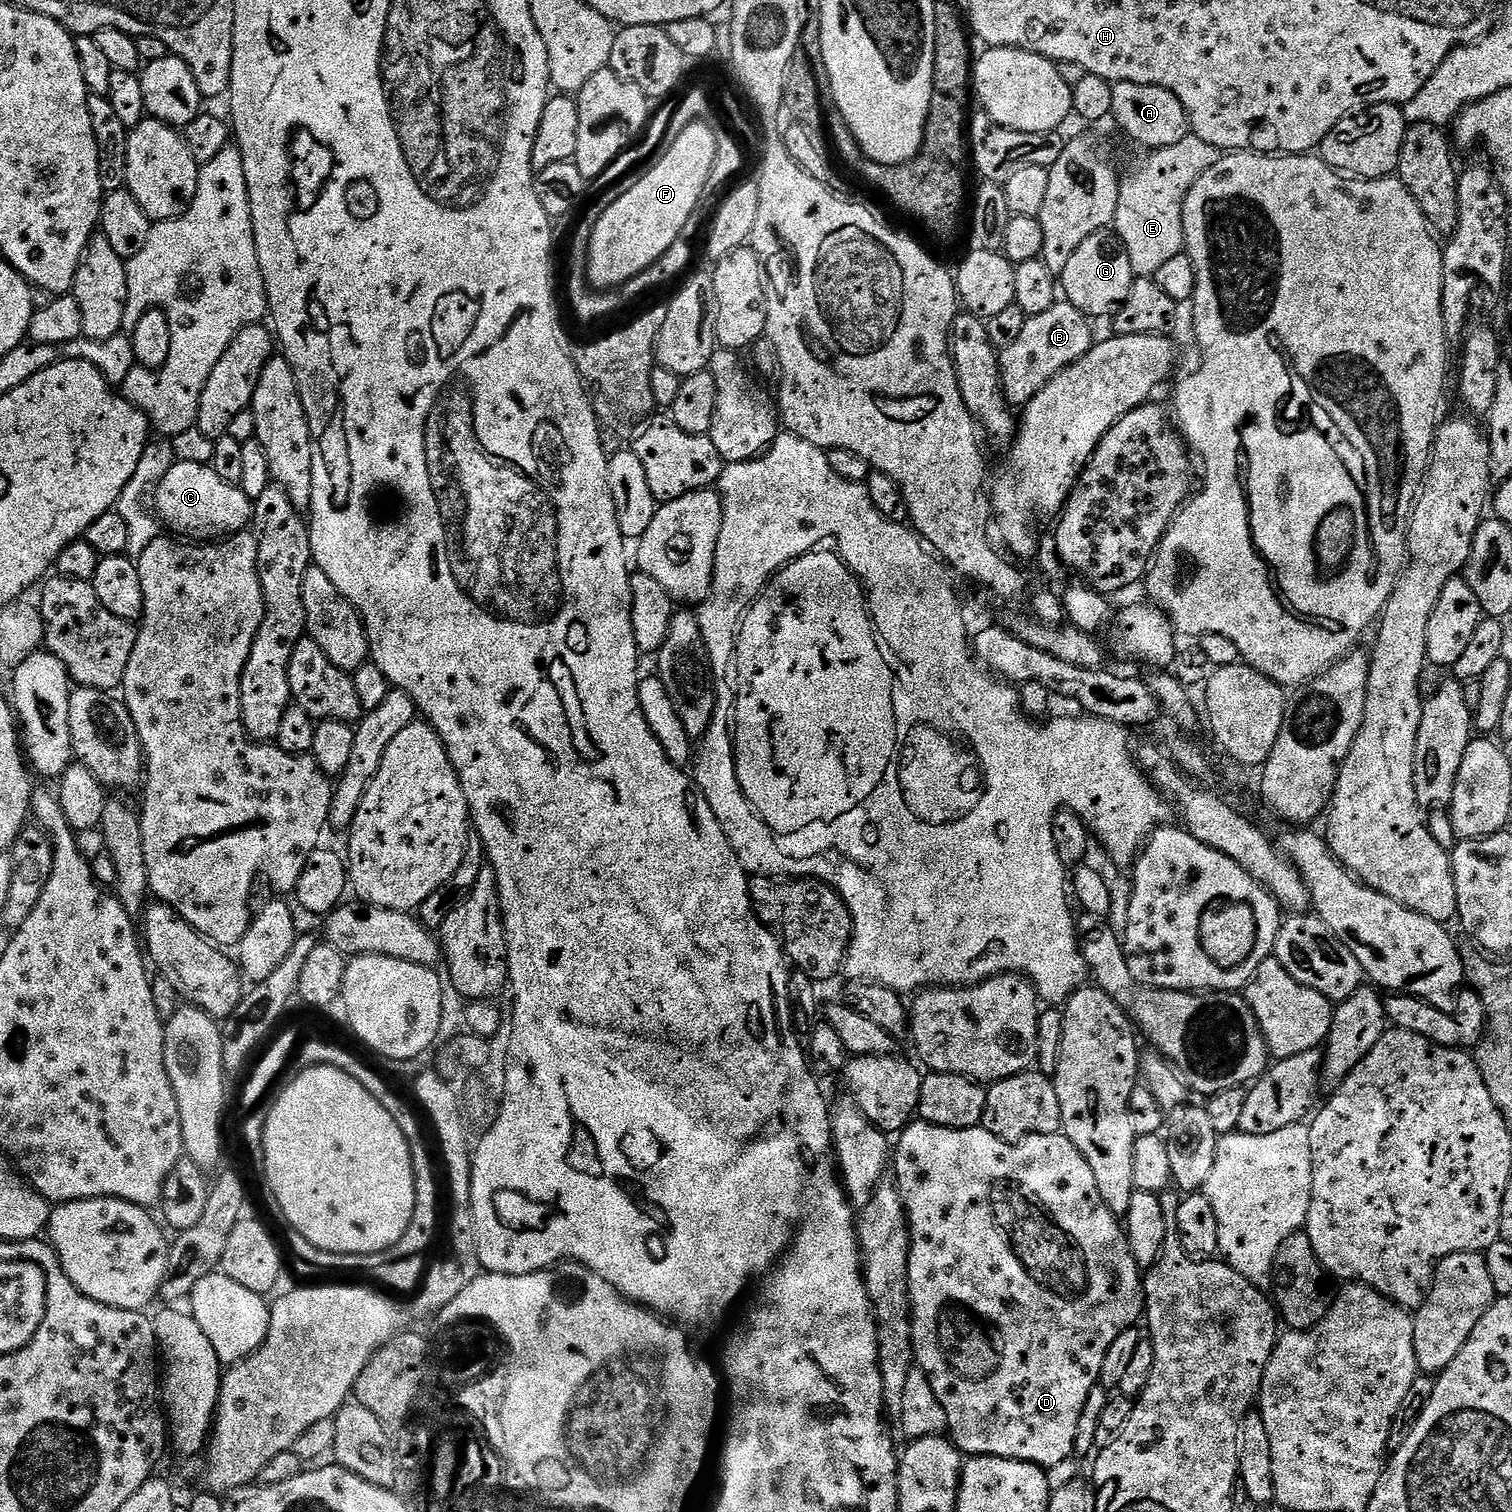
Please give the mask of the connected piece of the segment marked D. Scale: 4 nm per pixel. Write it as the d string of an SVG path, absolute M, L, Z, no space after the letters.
M913 1122L899 1133L897 1142L894 1144L894 1172L896 1177L894 1183L896 1189L900 1191L900 1197L904 1203L904 1208L908 1211L908 1229L912 1235L912 1249L910 1250L910 1262L908 1263L908 1296L912 1300L912 1351L915 1363L919 1371L925 1372L928 1376L930 1386L934 1386L934 1394L946 1410L946 1429L947 1435L953 1444L960 1449L961 1453L973 1456L997 1456L1007 1460L1027 1460L1030 1464L1038 1464L1045 1470L1052 1470L1055 1464L1063 1462L1067 1456L1071 1457L1074 1453L1074 1438L1078 1434L1078 1418L1082 1418L1082 1406L1086 1406L1086 1398L1090 1398L1090 1390L1094 1390L1100 1383L1100 1371L1102 1362L1106 1362L1106 1350L1114 1346L1114 1338L1122 1334L1126 1329L1133 1327L1145 1315L1144 1282L1142 1279L1142 1269L1134 1262L1134 1254L1130 1254L1130 1246L1125 1229L1121 1221L1113 1215L1110 1209L1102 1202L1098 1194L1098 1186L1094 1182L1094 1174L1090 1171L1090 1166L1086 1158L1070 1142L1067 1136L1051 1132L1039 1137L1040 1152L1036 1148L1027 1148L1029 1145L1024 1142L1009 1142L1000 1140L994 1134L990 1134L983 1128L940 1128L936 1124L925 1124L923 1122Z

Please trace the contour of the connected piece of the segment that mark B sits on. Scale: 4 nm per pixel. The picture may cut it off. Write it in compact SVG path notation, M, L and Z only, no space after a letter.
M1057 302L1046 314L1029 316L1018 342L1003 349L1000 358L1000 387L1009 405L1023 406L1032 401L1062 370L1078 362L1092 349L1093 321L1073 304Z

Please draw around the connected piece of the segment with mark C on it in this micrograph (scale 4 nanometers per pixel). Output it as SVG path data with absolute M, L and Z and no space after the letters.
M179 461L162 478L156 488L154 508L161 521L173 528L177 537L192 542L216 542L237 532L245 531L252 523L254 501L235 484L222 482L207 464Z

